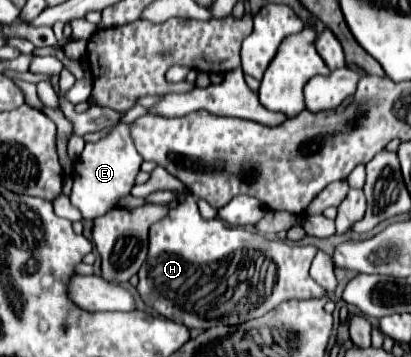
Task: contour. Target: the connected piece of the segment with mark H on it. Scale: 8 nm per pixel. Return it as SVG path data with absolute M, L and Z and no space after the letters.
M189 197L179 207L171 209L167 217L151 225L147 261L139 269L137 291L145 305L153 307L165 319L183 323L189 329L209 329L215 325L239 325L243 321L265 315L287 299L321 297L325 291L311 279L309 265L315 257L315 247L287 245L281 241L267 241L243 227L229 227L221 219L205 221L199 215L197 201Z

